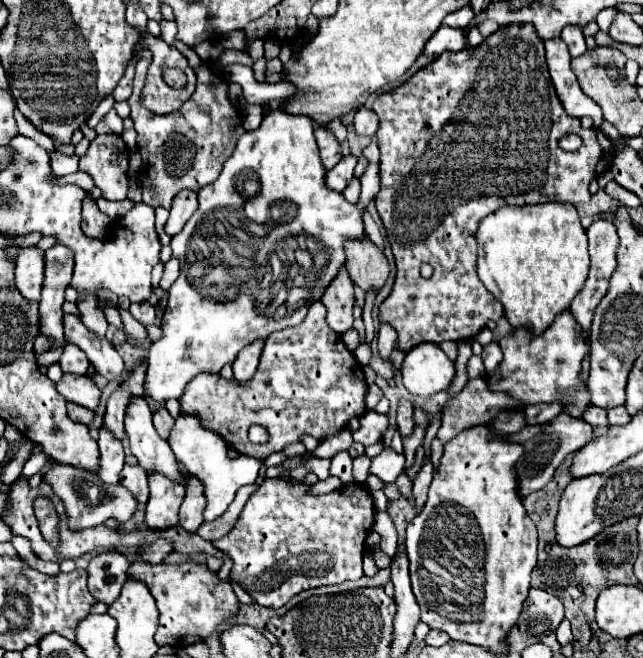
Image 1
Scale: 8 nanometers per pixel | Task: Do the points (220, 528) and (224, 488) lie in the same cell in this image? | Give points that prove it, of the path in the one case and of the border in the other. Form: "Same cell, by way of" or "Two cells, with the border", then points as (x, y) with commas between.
Two cells, with the border (204, 522), (216, 521), (226, 512), (228, 506), (234, 501), (236, 492), (242, 486), (255, 484)

